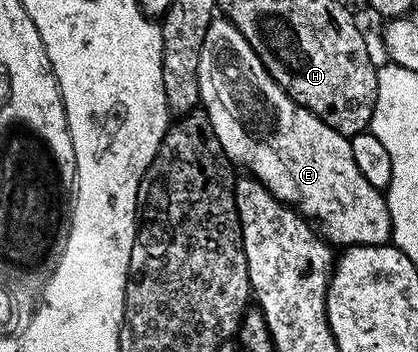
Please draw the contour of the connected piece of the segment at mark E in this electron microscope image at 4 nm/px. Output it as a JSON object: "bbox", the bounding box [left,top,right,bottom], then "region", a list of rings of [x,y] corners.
{"bbox":[198,19,392,249],"region":[[[212,19],[210,29],[206,29],[206,38],[202,40],[202,57],[198,57],[198,85],[201,104],[207,108],[210,125],[214,125],[214,133],[218,133],[218,141],[222,141],[222,149],[228,159],[239,168],[246,167],[247,172],[277,200],[296,207],[305,218],[318,225],[329,244],[337,248],[340,246],[340,249],[379,247],[391,240],[392,218],[387,198],[362,176],[354,161],[351,140],[331,129],[312,111],[294,102],[274,81],[274,77],[270,77],[260,54],[229,19]]]}

